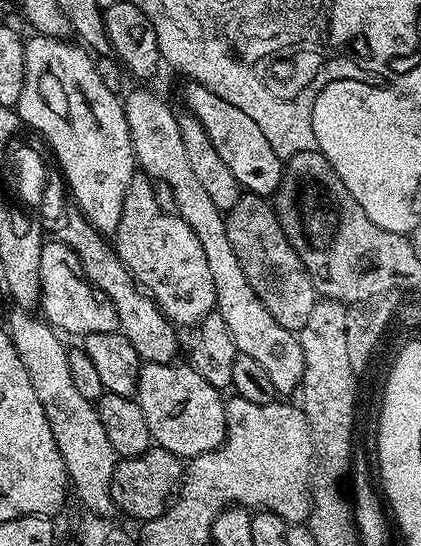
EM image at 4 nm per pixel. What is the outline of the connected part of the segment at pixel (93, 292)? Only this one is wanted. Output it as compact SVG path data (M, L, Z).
M59 239L45 240L40 256L40 303L43 320L61 334L114 333L120 328L118 315L106 299L80 272L80 260L74 250Z

